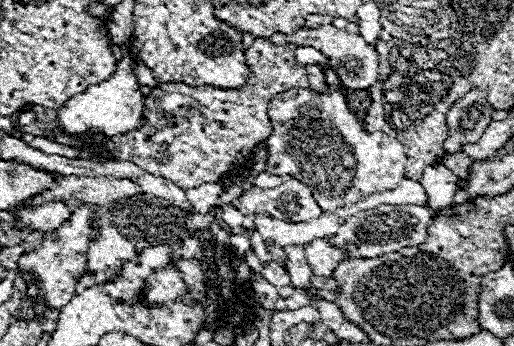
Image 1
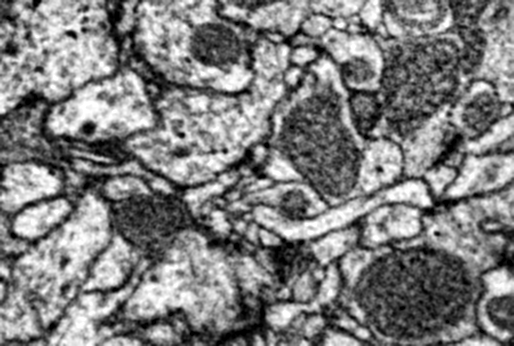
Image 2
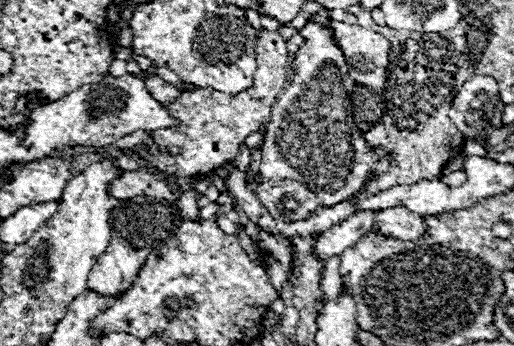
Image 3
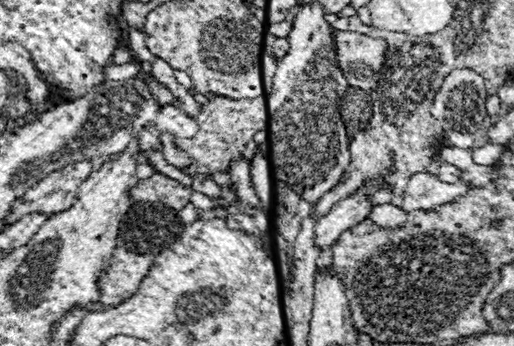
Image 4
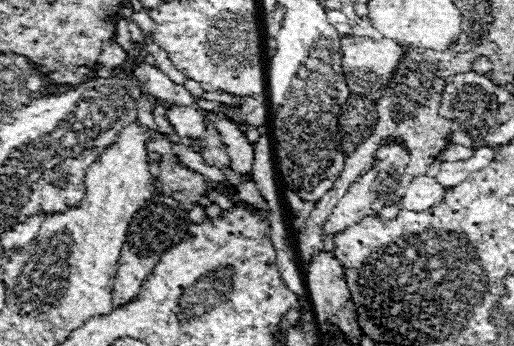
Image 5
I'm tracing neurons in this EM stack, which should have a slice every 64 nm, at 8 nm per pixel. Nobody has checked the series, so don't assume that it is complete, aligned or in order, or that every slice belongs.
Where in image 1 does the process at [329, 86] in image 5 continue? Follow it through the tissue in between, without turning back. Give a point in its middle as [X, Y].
[315, 137]

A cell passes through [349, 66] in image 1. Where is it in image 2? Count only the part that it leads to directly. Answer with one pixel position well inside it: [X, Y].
[365, 60]

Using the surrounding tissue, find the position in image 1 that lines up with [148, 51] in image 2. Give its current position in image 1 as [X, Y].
[147, 53]

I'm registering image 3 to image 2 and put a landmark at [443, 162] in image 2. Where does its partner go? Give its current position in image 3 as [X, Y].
[447, 168]

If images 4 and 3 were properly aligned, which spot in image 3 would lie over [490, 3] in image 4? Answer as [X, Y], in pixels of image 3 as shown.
[502, 7]

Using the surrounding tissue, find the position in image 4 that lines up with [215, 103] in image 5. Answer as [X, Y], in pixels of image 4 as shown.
[213, 108]

